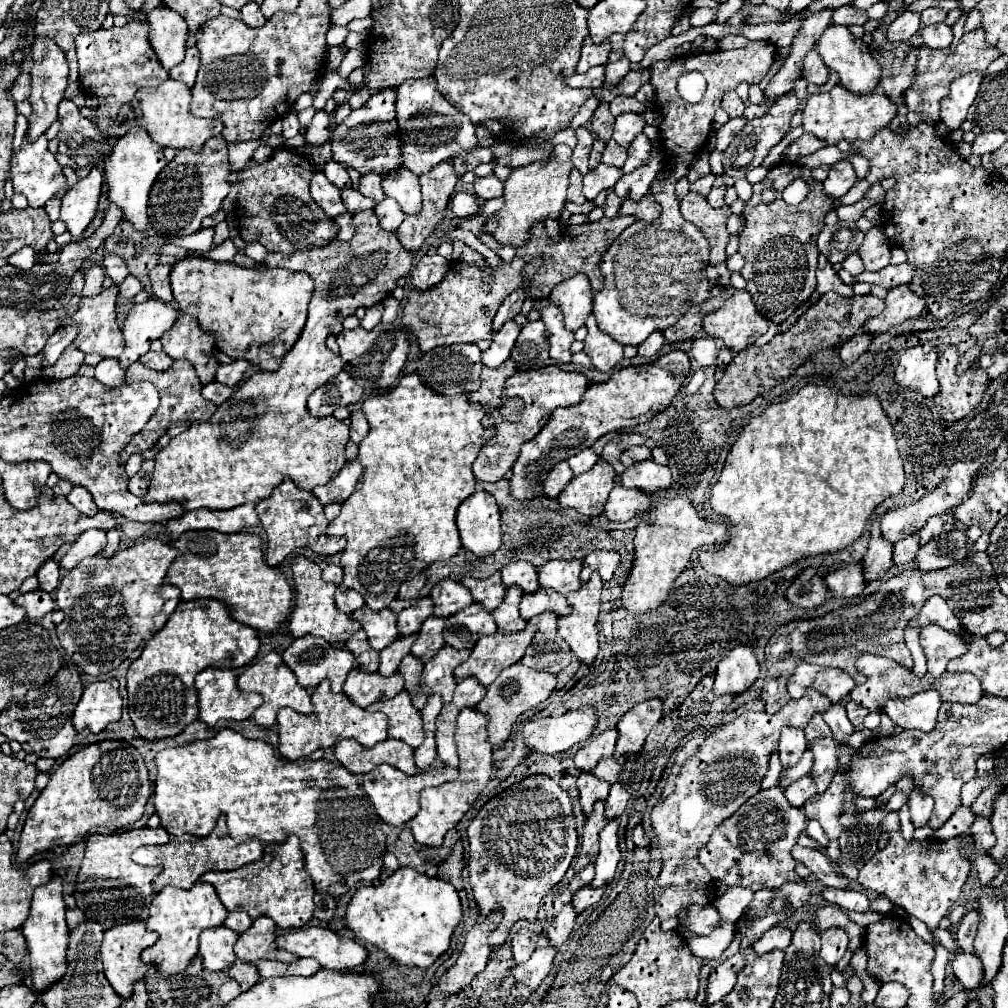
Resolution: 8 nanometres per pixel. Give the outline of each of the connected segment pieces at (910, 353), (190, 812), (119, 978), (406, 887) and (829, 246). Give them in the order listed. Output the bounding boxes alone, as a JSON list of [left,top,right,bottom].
[[895,347,939,395],[153,729,365,843],[101,921,157,999],[345,867,463,969],[817,221,863,263]]

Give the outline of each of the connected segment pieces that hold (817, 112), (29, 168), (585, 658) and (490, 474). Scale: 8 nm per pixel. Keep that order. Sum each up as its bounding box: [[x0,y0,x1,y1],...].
[[803,85,897,145],[11,135,65,207],[559,573,603,665],[473,365,589,481]]

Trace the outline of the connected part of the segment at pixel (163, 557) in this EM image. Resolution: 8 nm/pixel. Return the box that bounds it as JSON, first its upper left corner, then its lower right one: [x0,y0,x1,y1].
[55,539,179,677]

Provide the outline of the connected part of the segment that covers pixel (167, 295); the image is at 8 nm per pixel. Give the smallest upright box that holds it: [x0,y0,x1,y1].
[149,265,173,303]

